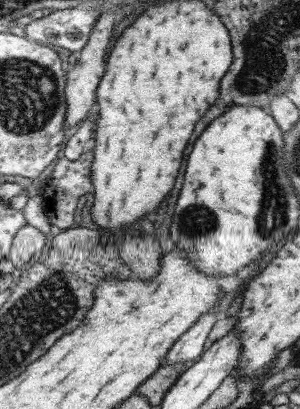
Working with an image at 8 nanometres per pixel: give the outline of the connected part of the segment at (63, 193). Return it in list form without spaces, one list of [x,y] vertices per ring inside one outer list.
[[[92,151],[82,153],[72,162],[60,161],[54,164],[50,175],[41,185],[43,190],[42,208],[50,225],[56,226],[62,230],[70,228],[74,222],[74,210],[78,204],[78,198],[93,190],[90,178],[90,166],[92,160]]]

